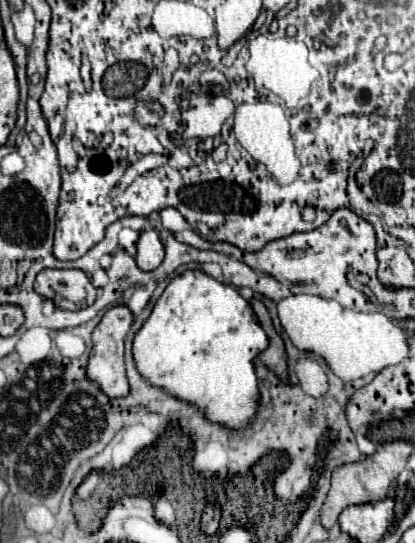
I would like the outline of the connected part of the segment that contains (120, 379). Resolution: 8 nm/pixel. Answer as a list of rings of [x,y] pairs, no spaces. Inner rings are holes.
[[[115,305],[103,315],[101,323],[93,331],[93,349],[91,349],[91,357],[89,357],[89,365],[87,365],[87,375],[109,397],[125,397],[131,391],[127,375],[125,375],[125,357],[123,357],[123,353],[125,353],[123,343],[125,343],[125,337],[129,333],[131,325],[133,325],[133,313],[129,311],[129,307]]]

